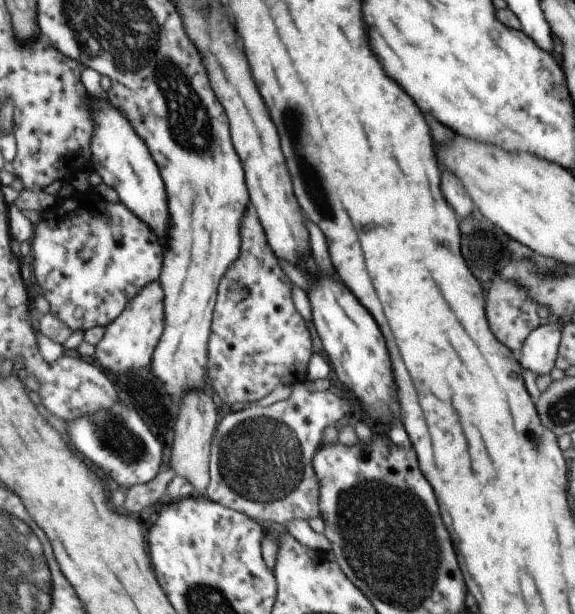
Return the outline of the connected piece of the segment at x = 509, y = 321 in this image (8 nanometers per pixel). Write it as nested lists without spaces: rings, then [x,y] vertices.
[[[501,278],[491,282],[485,300],[485,310],[489,310],[489,326],[493,326],[493,334],[497,334],[497,338],[501,338],[501,342],[505,342],[509,350],[520,352],[532,330],[540,328],[541,318],[537,314],[537,308],[538,304],[528,297],[522,286],[515,286],[511,280]]]

